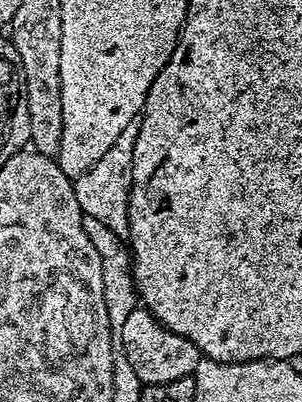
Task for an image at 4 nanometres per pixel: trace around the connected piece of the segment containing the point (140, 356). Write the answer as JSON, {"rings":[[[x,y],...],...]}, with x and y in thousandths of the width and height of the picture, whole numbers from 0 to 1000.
{"rings":[[[477,766],[440,771],[434,786],[407,796],[407,816],[394,823],[394,871],[434,915],[447,915],[447,935],[460,935],[470,955],[487,960],[623,940],[672,898],[666,873],[632,856],[632,846],[556,821],[497,771]]]}

